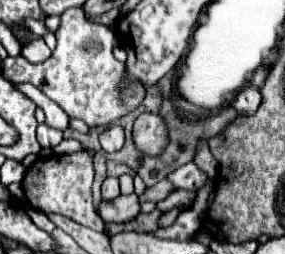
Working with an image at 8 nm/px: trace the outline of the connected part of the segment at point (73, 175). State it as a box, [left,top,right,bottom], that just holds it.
[22,151,104,231]

